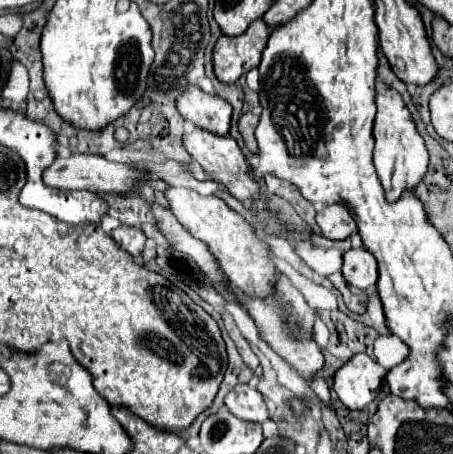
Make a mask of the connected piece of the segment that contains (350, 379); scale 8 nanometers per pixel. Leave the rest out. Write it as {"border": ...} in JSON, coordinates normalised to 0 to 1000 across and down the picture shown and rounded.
{"border":[[[779,782],[740,826],[735,857],[748,883],[770,901],[806,901],[837,861],[854,813],[823,795],[815,782]]]}

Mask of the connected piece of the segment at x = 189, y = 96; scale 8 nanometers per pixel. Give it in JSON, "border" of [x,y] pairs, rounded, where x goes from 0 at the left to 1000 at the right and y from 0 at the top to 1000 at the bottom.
{"border":[[[413,192],[413,200],[391,218],[391,240],[404,262],[422,267],[470,297],[506,297],[510,280],[510,231],[479,214],[457,209],[439,192]]]}

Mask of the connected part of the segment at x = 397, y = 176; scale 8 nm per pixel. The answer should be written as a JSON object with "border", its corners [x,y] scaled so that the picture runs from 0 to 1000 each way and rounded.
{"border":[[[850,187],[837,192],[828,227],[832,227],[832,253],[828,253],[828,275],[823,275],[823,302],[828,302],[823,359],[832,372],[837,399],[850,416],[850,438],[868,447],[894,421],[912,421],[929,403],[929,394],[943,381],[947,341],[885,209],[872,196],[850,192]]]}

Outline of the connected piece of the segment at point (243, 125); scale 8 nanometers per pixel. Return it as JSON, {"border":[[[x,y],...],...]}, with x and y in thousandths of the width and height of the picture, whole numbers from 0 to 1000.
{"border":[[[541,249],[528,262],[528,289],[532,289],[532,297],[541,306],[541,319],[554,337],[567,337],[567,311],[563,311],[563,297],[558,297],[567,275],[572,275],[572,253],[563,253],[563,249]]]}

